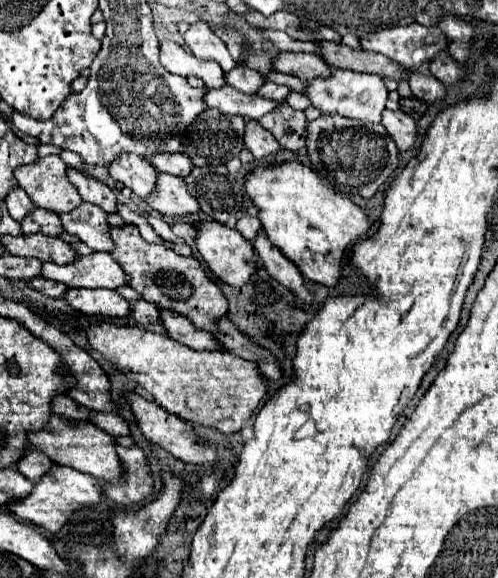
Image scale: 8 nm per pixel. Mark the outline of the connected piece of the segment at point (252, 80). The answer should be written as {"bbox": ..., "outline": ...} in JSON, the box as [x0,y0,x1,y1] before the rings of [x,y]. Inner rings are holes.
{"bbox":[225,66,265,94],"outline":[[[235,66],[229,74],[225,74],[225,82],[229,86],[235,86],[237,90],[245,92],[245,94],[255,94],[257,88],[265,82],[263,74],[247,68],[247,66]]]}

